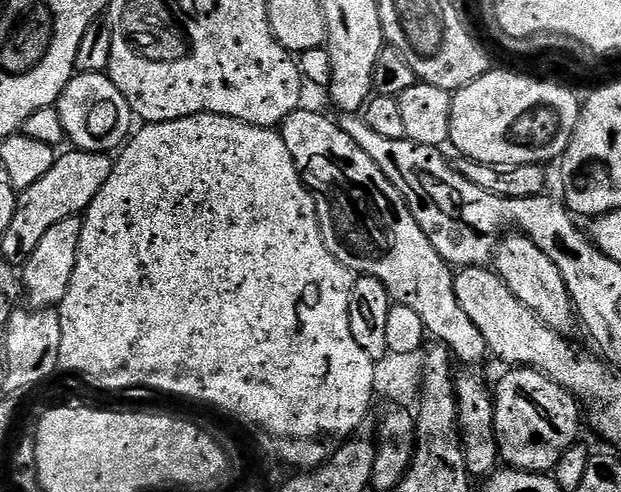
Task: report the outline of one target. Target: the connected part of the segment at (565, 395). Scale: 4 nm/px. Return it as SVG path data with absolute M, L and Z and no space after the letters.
M512 366L494 388L494 426L498 456L509 468L520 468L524 472L551 473L556 467L558 458L571 444L577 443L582 424L582 408L577 397L567 392L561 384L554 382L544 372L536 368Z

